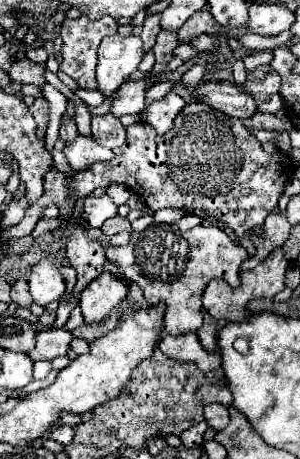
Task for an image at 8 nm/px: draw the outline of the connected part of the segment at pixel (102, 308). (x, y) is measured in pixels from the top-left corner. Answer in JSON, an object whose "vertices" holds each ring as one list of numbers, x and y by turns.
{"vertices":[[106,269,82,291,80,309,88,325,100,325,128,293,128,283]]}

